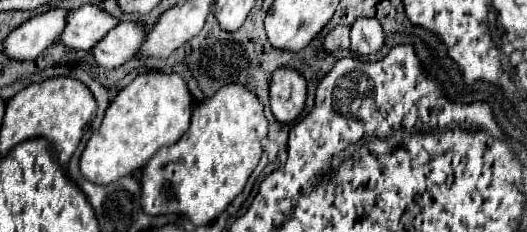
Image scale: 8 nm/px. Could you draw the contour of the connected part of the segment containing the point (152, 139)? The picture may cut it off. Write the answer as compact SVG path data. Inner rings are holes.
M144 73L126 85L108 105L100 129L88 139L80 155L80 173L90 183L114 183L142 169L160 149L176 143L190 127L192 97L186 81L176 73Z

